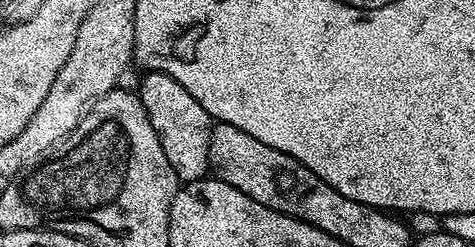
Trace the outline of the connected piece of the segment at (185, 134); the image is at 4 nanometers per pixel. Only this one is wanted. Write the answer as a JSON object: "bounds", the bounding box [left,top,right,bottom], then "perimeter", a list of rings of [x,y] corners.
{"bounds":[139,71,215,184],"perimeter":[[[150,71],[142,76],[139,98],[151,121],[151,129],[155,129],[159,137],[159,145],[163,145],[163,153],[167,153],[167,161],[171,161],[171,169],[175,169],[182,184],[206,178],[210,174],[209,142],[215,126],[214,116],[209,115],[172,75]]]}

